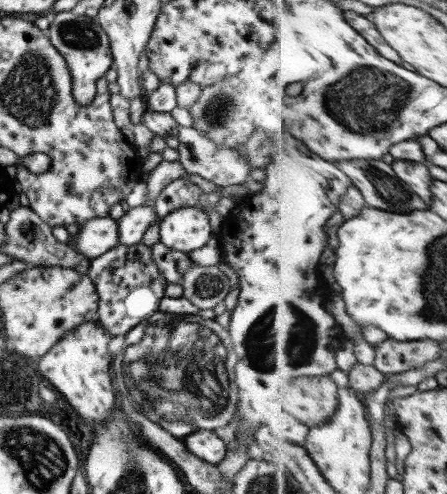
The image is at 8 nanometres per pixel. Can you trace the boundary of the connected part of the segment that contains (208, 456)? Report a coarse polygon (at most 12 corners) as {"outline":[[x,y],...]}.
{"outline":[[210,430],[190,432],[182,440],[196,458],[214,465],[227,444]]}

